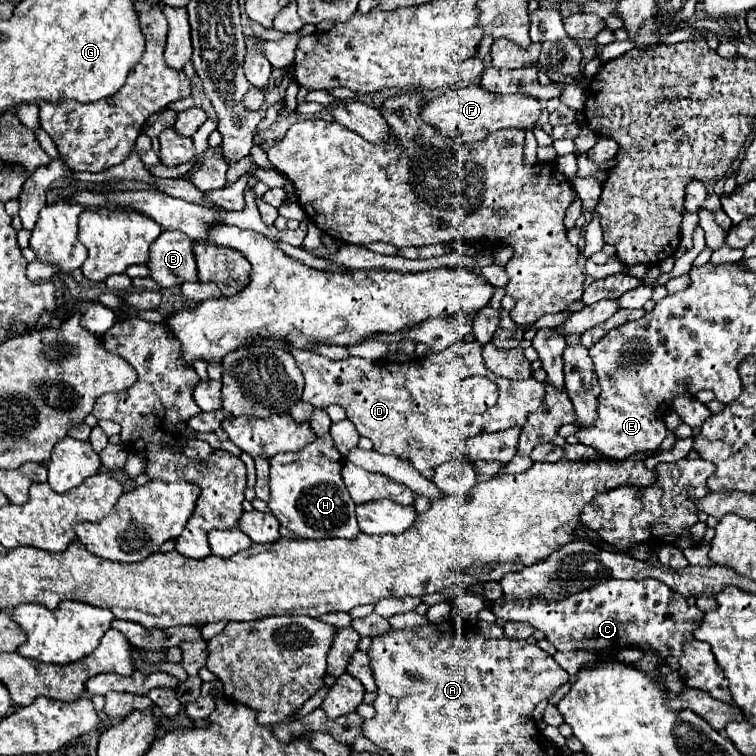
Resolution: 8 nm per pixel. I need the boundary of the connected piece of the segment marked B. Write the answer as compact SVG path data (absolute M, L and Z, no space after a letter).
M162 232L150 248L150 276L162 286L180 286L198 280L194 242L180 232Z

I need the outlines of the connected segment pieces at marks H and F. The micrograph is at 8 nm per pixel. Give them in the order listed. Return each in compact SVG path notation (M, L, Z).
M330 434L316 438L312 444L308 444L302 452L288 452L274 456L270 460L270 510L278 518L282 526L298 534L300 538L312 538L312 540L322 540L322 538L356 538L360 534L358 520L356 520L356 504L350 498L346 484L342 480L342 464L344 458L334 448L334 440L330 440Z
M478 84L454 88L438 98L432 98L422 108L422 120L434 126L442 136L450 136L460 140L462 144L480 142L486 136L502 130L502 128L534 128L536 120L540 118L540 104L526 94L508 94L508 96L494 96L484 92Z

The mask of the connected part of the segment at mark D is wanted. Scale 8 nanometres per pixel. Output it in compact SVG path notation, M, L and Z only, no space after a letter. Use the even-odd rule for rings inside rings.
M460 340L442 352L418 356L416 360L404 364L362 358L334 362L326 356L296 348L290 348L290 354L296 358L296 364L306 380L302 394L304 402L320 410L328 408L330 404L342 406L358 434L368 436L374 442L376 452L408 459L426 478L432 478L440 464L464 458L464 446L470 438L512 426L522 428L528 414L542 406L542 396L546 390L546 384L538 382L534 376L526 380L496 378L482 360L482 344L478 344L478 340ZM470 376L490 378L498 384L500 402L494 404L496 412L488 410L487 414L487 410L464 410L458 398L458 384Z

